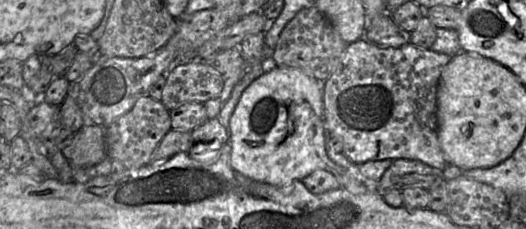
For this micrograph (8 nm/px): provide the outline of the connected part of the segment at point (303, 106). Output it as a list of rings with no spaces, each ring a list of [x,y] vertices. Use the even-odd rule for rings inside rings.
[[[275,67],[274,69],[270,70],[269,72],[261,75],[258,77],[242,94],[231,118],[230,118],[230,139],[229,144],[231,146],[231,158],[230,158],[230,165],[231,167],[242,174],[245,177],[248,177],[252,180],[270,184],[272,186],[278,188],[285,188],[289,185],[293,185],[294,181],[302,180],[306,176],[310,175],[312,172],[318,169],[326,170],[332,173],[335,178],[337,179],[340,187],[346,189],[350,193],[354,195],[364,194],[369,190],[369,184],[372,182],[379,182],[379,181],[372,181],[367,178],[356,179],[353,177],[346,168],[343,168],[339,165],[333,163],[328,157],[326,152],[326,130],[324,128],[323,122],[323,88],[324,88],[325,81],[318,81],[312,76],[304,73],[300,69],[297,68],[289,68],[289,67]]]

